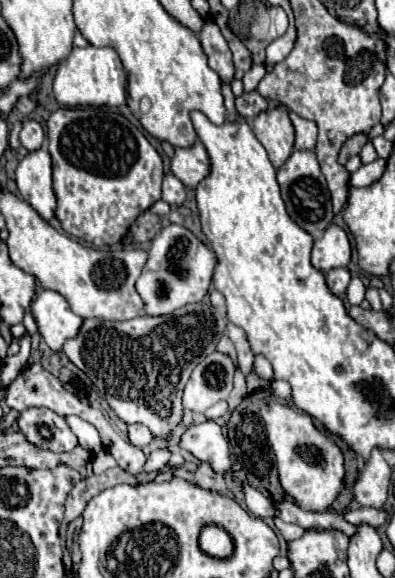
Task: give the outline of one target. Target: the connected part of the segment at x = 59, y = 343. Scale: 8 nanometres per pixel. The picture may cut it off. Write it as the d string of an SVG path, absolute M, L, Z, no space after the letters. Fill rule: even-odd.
M54 290L40 292L34 298L30 312L38 322L38 330L42 338L54 352L60 352L64 342L68 338L74 338L80 332L80 326L84 322L80 316L72 312L64 296L60 296Z

